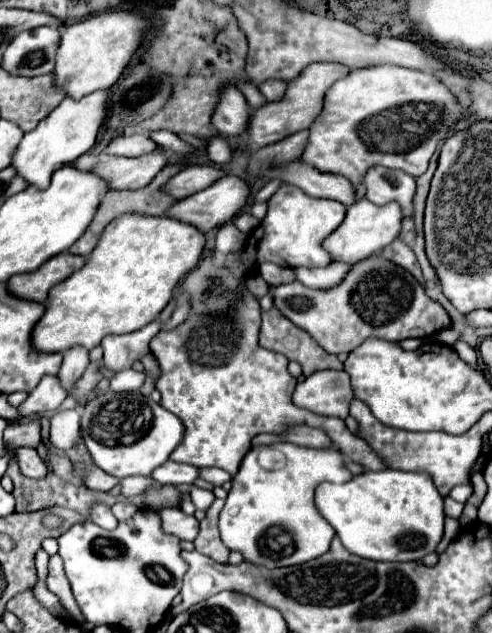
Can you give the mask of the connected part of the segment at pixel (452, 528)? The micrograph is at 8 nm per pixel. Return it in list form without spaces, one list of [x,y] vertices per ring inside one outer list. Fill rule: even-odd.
[[[447,517],[447,519],[445,519],[445,535],[443,535],[441,543],[437,545],[437,553],[443,553],[443,551],[447,549],[447,545],[457,537],[457,533],[459,533],[459,521]]]

